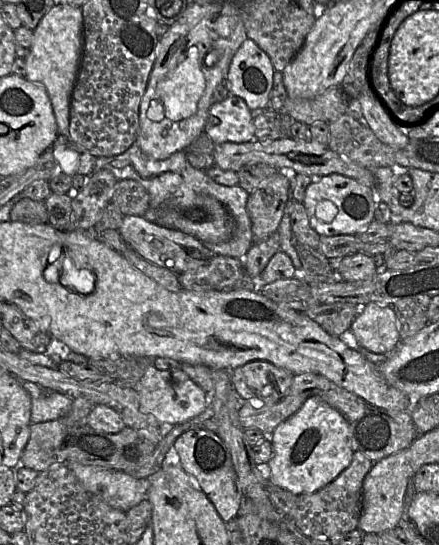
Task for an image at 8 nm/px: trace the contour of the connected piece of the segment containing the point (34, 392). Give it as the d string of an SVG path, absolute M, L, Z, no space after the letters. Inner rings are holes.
M22 381L31 400L31 423L40 423L65 417L72 406L72 399L59 392L31 381Z

